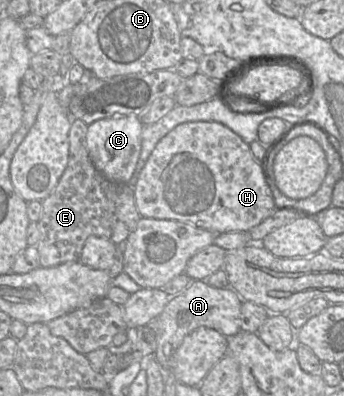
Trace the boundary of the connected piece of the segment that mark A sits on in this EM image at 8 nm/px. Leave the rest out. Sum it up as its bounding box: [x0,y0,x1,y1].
[154,280,243,369]

